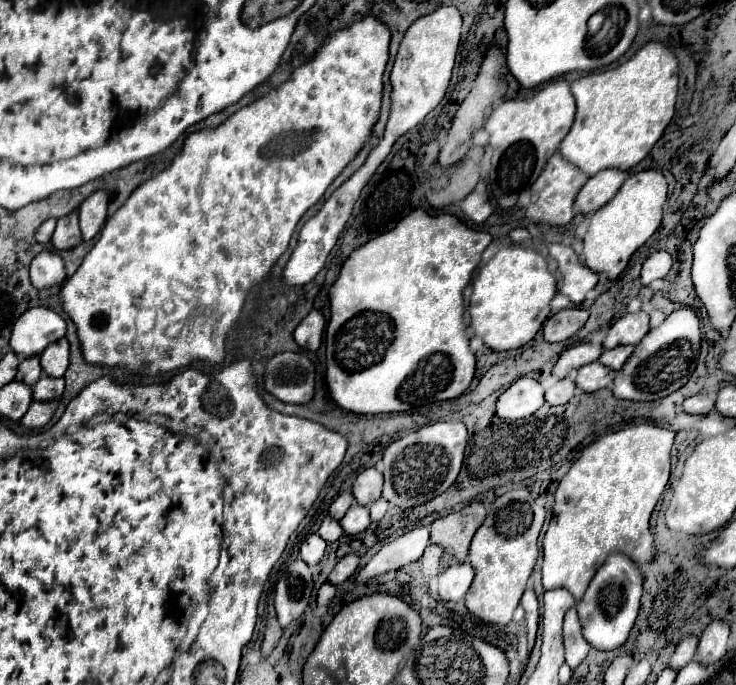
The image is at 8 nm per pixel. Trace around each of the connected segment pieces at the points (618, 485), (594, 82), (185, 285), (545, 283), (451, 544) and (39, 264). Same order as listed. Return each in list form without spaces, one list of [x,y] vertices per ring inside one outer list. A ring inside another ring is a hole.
[[[638,424],[610,432],[584,448],[554,494],[552,520],[542,542],[544,590],[566,588],[580,600],[594,572],[610,552],[622,552],[638,564],[650,560],[654,544],[648,532],[648,516],[660,500],[670,476],[672,444],[672,430]]]
[[[648,42],[626,64],[590,74],[572,84],[576,120],[560,144],[560,154],[586,176],[616,168],[628,172],[648,156],[674,116],[678,94],[678,60],[664,44]]]
[[[366,14],[362,20],[352,22],[348,28],[336,30],[332,36],[328,36],[314,56],[306,58],[304,64],[300,64],[286,82],[282,82],[278,88],[270,90],[268,94],[260,96],[252,104],[240,108],[232,116],[228,116],[226,122],[222,122],[216,128],[206,128],[192,132],[182,146],[182,152],[178,152],[172,162],[150,176],[146,182],[142,182],[128,200],[106,220],[104,228],[100,230],[100,238],[92,246],[92,250],[84,256],[80,268],[74,276],[64,280],[64,286],[58,292],[58,298],[62,302],[64,312],[72,318],[78,330],[78,340],[82,348],[82,356],[88,364],[96,366],[120,366],[126,374],[144,374],[144,376],[160,376],[168,372],[176,372],[184,366],[190,366],[192,362],[202,362],[204,366],[218,366],[226,358],[226,338],[230,330],[240,320],[242,308],[246,304],[250,286],[256,286],[264,282],[264,278],[270,274],[272,266],[278,262],[278,258],[286,252],[292,232],[300,218],[324,196],[326,188],[334,182],[334,178],[356,158],[360,148],[370,140],[372,128],[380,118],[380,106],[382,106],[382,74],[388,64],[388,46],[390,46],[390,28],[378,20],[374,14]]]
[[[510,246],[480,268],[472,280],[472,296],[468,304],[470,328],[496,352],[516,350],[528,344],[550,316],[550,300],[556,294],[556,278],[548,272],[546,258],[534,248]]]
[[[472,502],[460,512],[452,512],[444,518],[434,520],[430,526],[430,540],[444,550],[450,550],[458,562],[464,562],[468,556],[470,540],[484,518],[486,506],[482,502]]]
[[[50,250],[36,254],[30,262],[30,278],[36,288],[50,288],[60,284],[66,278],[62,258]]]

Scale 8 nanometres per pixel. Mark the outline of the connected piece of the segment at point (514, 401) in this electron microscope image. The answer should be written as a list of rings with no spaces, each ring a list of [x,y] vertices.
[[[518,378],[496,402],[496,414],[518,420],[534,414],[544,404],[544,388],[532,378]]]

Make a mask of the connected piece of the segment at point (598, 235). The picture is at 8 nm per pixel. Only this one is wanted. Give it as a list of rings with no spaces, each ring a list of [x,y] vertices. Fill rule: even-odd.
[[[660,170],[632,174],[616,192],[616,196],[592,214],[590,228],[584,236],[584,264],[596,274],[606,274],[610,280],[614,280],[628,266],[630,256],[658,230],[666,192],[668,184]]]

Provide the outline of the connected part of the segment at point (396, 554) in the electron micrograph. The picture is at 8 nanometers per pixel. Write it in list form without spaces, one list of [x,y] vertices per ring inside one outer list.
[[[420,526],[420,528],[414,528],[406,534],[402,534],[400,538],[388,542],[386,546],[382,546],[378,550],[378,554],[358,572],[356,582],[360,584],[378,574],[384,574],[390,570],[400,570],[406,564],[416,562],[424,554],[426,546],[428,546],[428,528]]]

